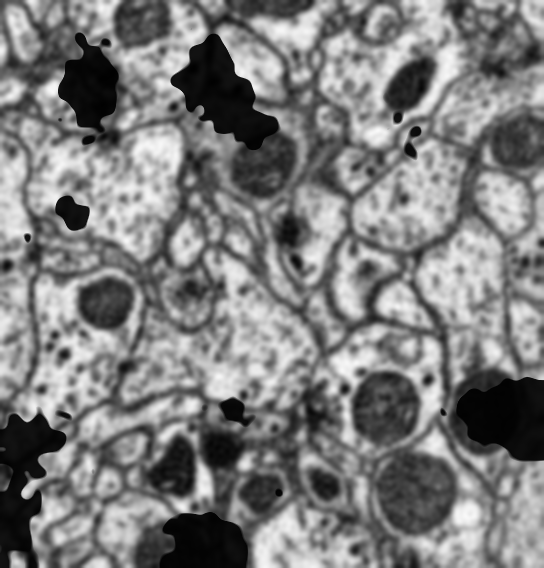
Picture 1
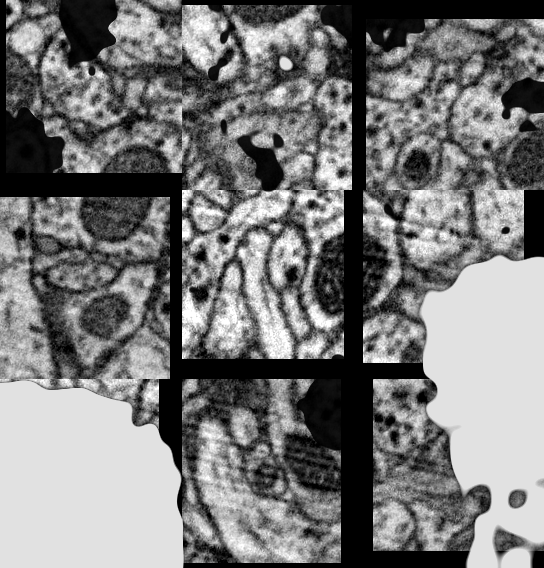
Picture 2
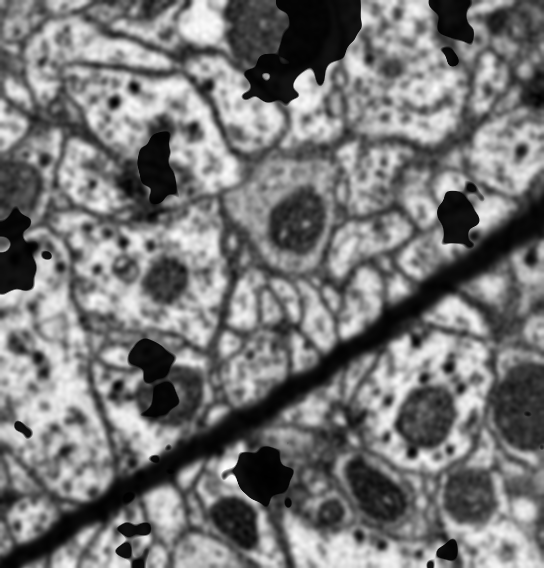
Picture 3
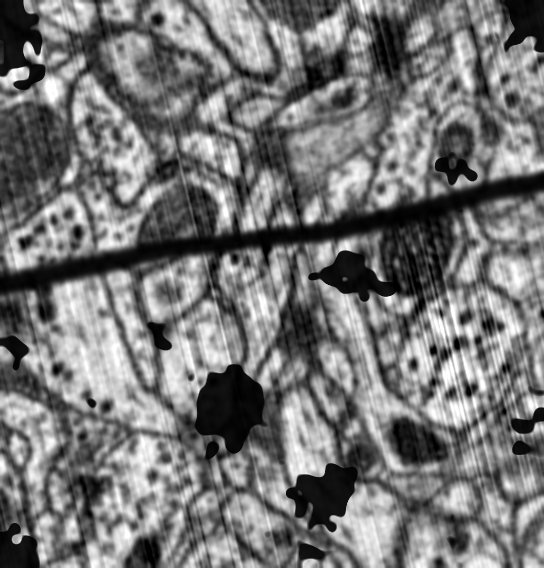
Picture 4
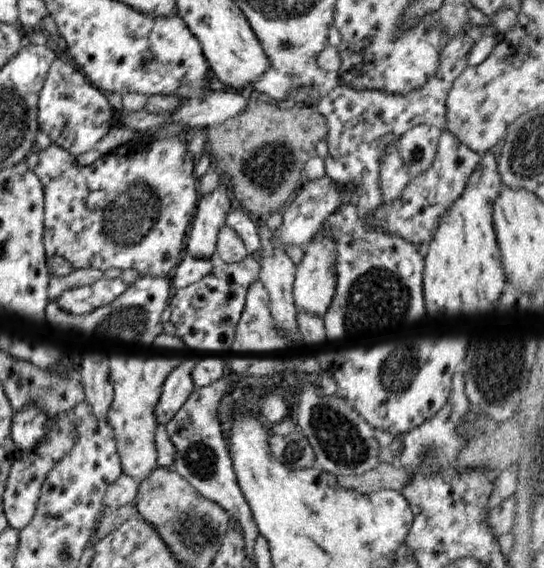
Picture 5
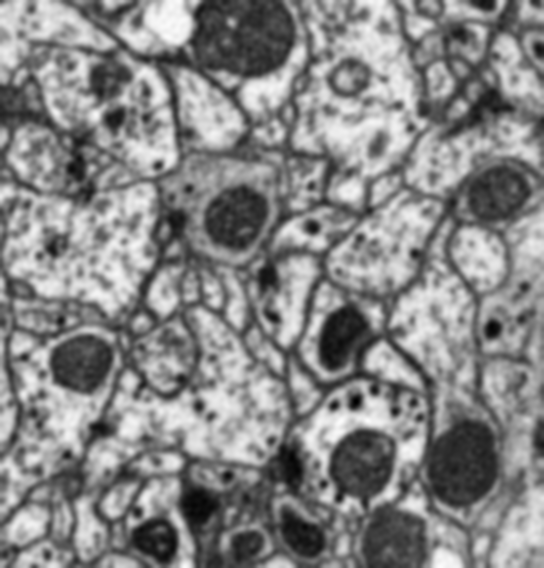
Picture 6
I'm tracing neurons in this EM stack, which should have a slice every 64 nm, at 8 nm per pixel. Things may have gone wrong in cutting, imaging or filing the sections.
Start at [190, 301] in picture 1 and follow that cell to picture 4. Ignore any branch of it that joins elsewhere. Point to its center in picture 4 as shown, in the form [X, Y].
[261, 306]

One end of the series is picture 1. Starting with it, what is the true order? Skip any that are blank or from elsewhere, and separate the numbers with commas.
1, 6, 3, 5, 2, 4

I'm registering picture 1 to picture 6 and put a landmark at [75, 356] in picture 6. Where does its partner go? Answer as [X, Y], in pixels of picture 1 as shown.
[98, 295]

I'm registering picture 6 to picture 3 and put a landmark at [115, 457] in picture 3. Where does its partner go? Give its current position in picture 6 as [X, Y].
[21, 419]

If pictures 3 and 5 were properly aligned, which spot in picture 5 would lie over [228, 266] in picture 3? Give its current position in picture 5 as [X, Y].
[194, 200]

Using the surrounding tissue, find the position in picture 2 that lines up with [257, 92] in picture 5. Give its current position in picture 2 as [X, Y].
[243, 96]

